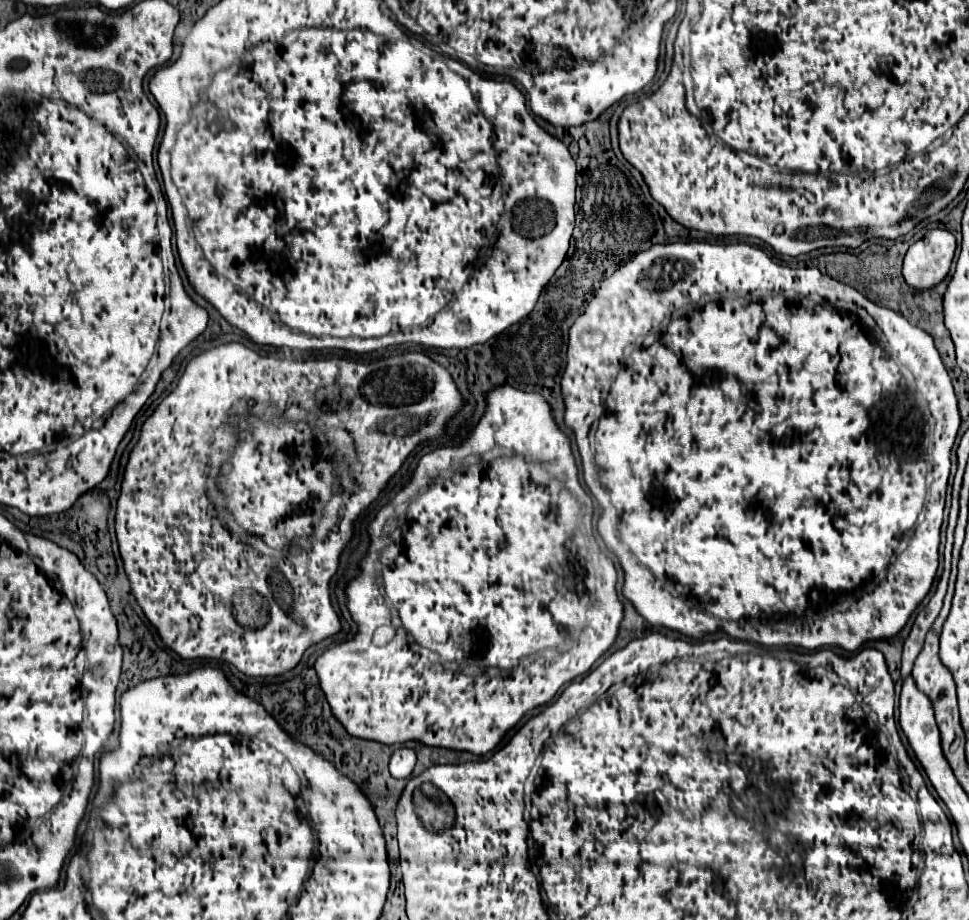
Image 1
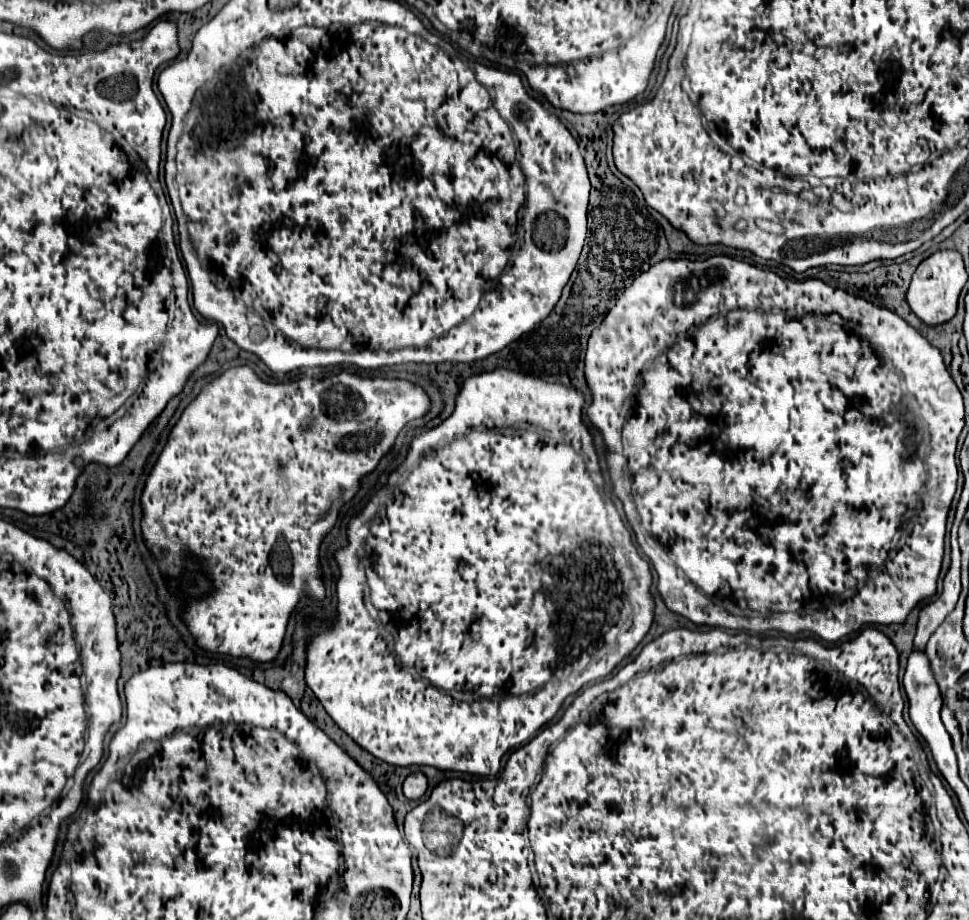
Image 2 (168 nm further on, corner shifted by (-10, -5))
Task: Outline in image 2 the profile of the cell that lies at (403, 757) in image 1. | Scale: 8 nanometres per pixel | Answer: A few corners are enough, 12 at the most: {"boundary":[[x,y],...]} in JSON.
{"boundary":[[415,773],[405,779],[407,799],[421,799],[427,793],[427,777]]}

